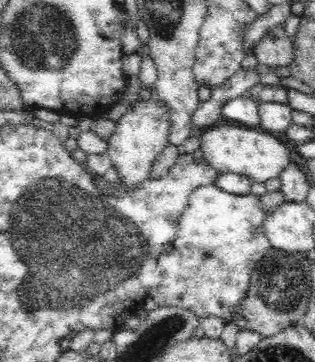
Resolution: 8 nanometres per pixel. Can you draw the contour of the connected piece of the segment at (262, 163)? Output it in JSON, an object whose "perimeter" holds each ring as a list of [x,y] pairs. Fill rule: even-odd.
{"perimeter":[[[225,124],[208,127],[199,132],[200,150],[205,163],[218,173],[240,174],[252,182],[264,183],[277,178],[289,161],[289,147],[280,139],[257,128],[246,128],[241,125]]]}

